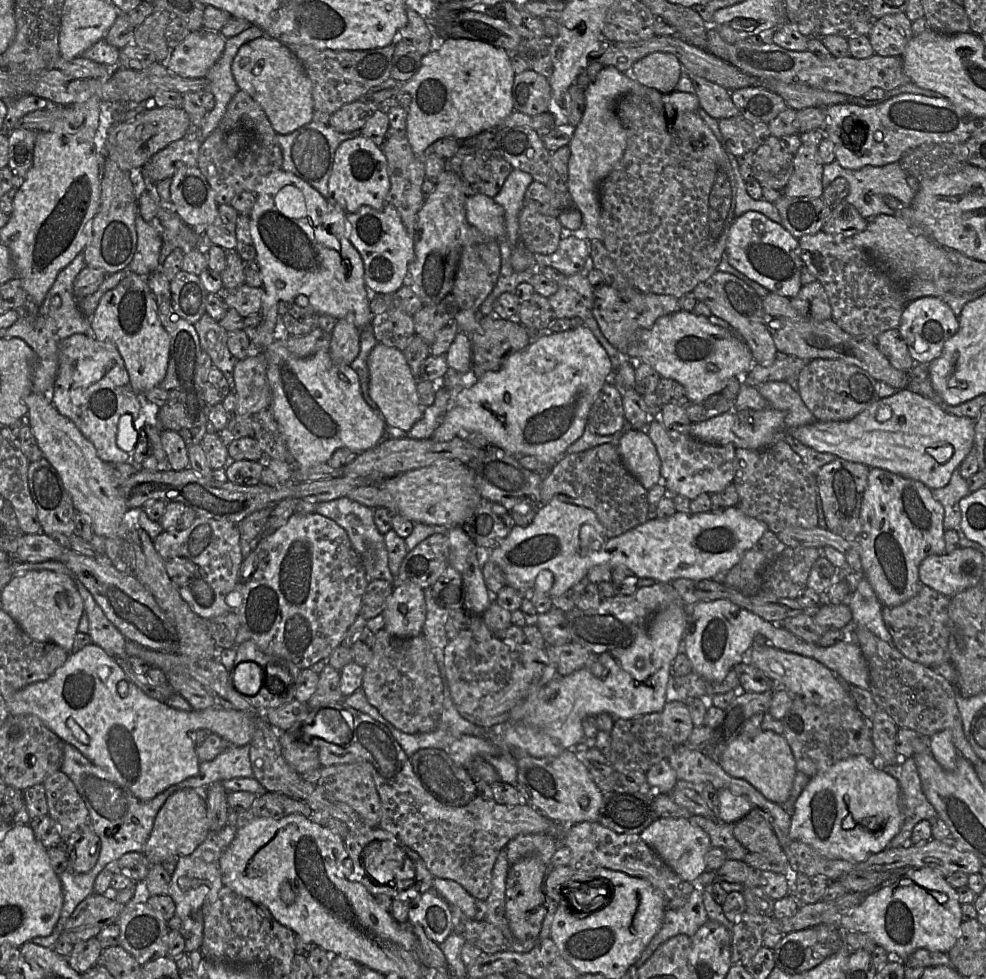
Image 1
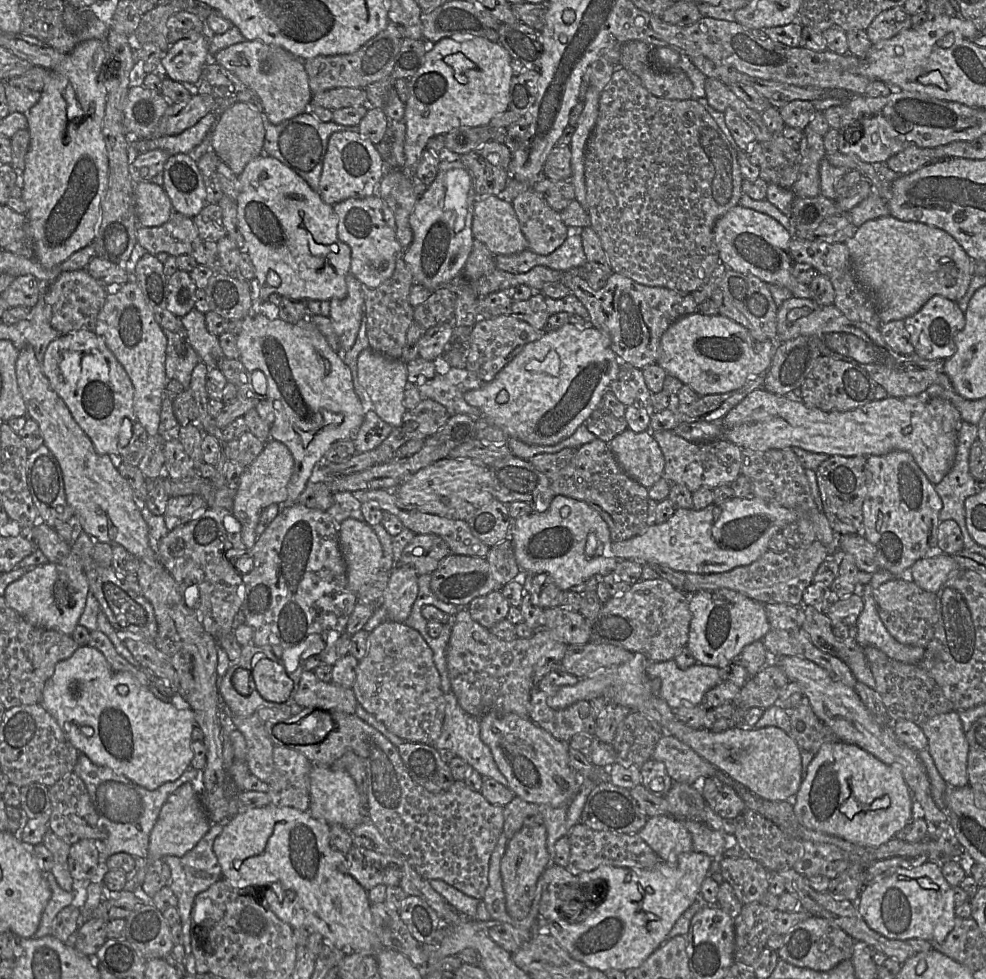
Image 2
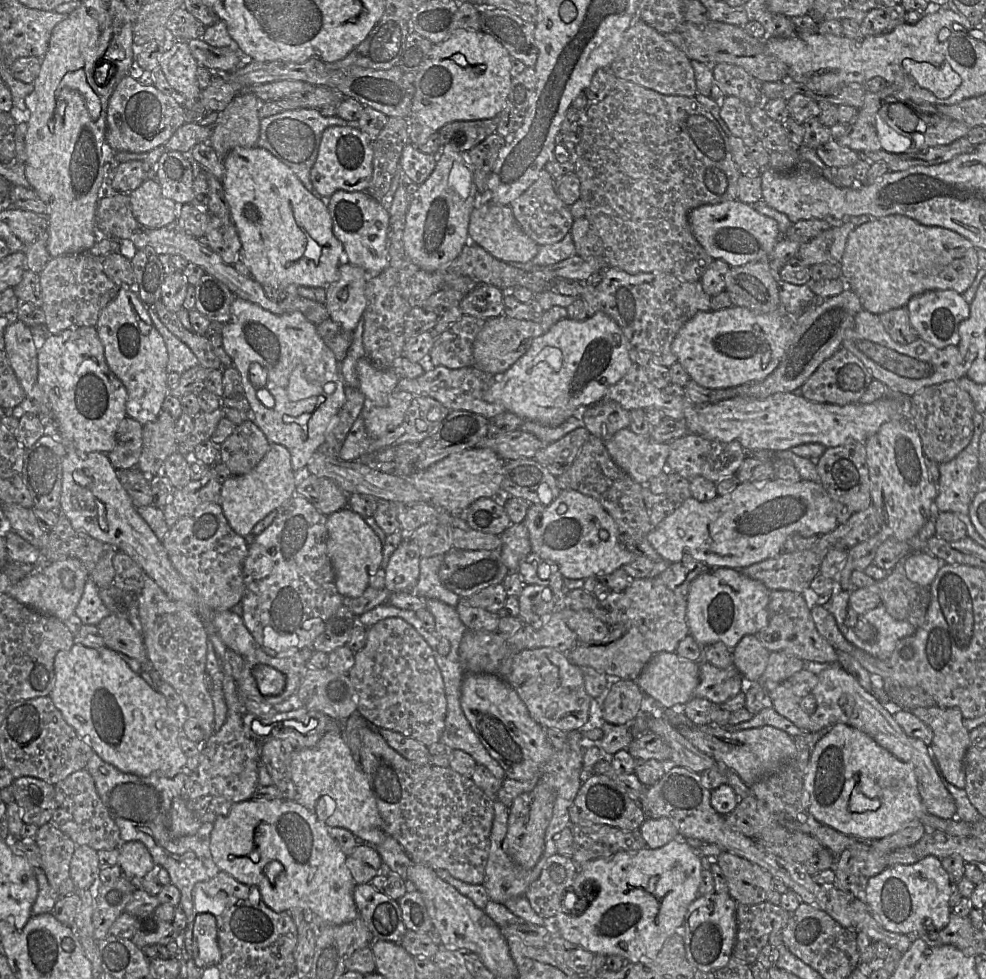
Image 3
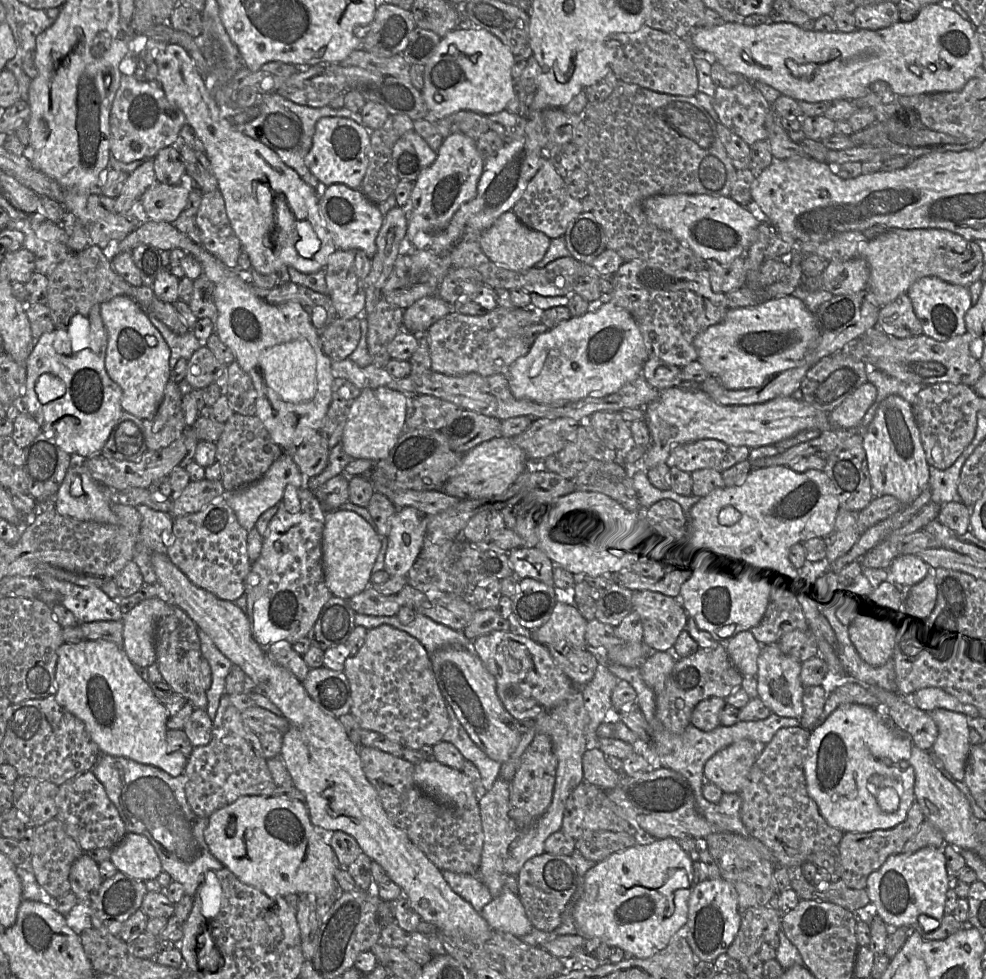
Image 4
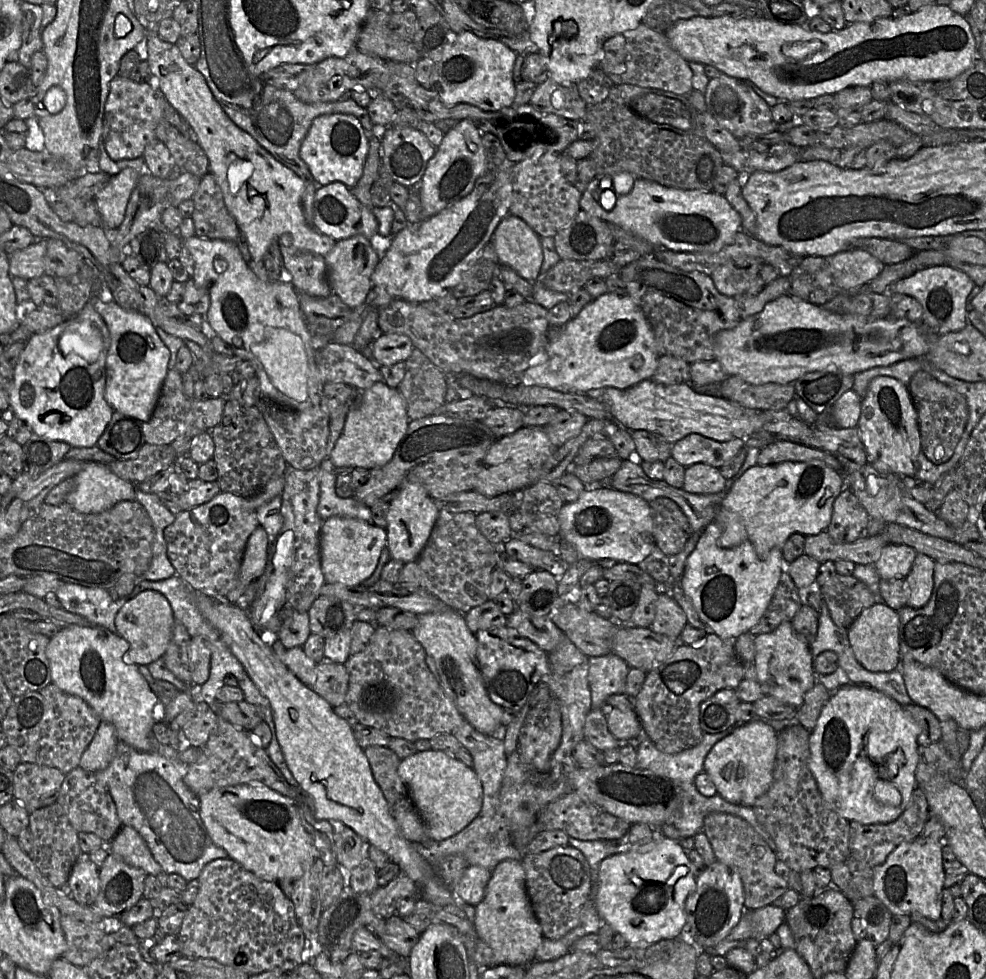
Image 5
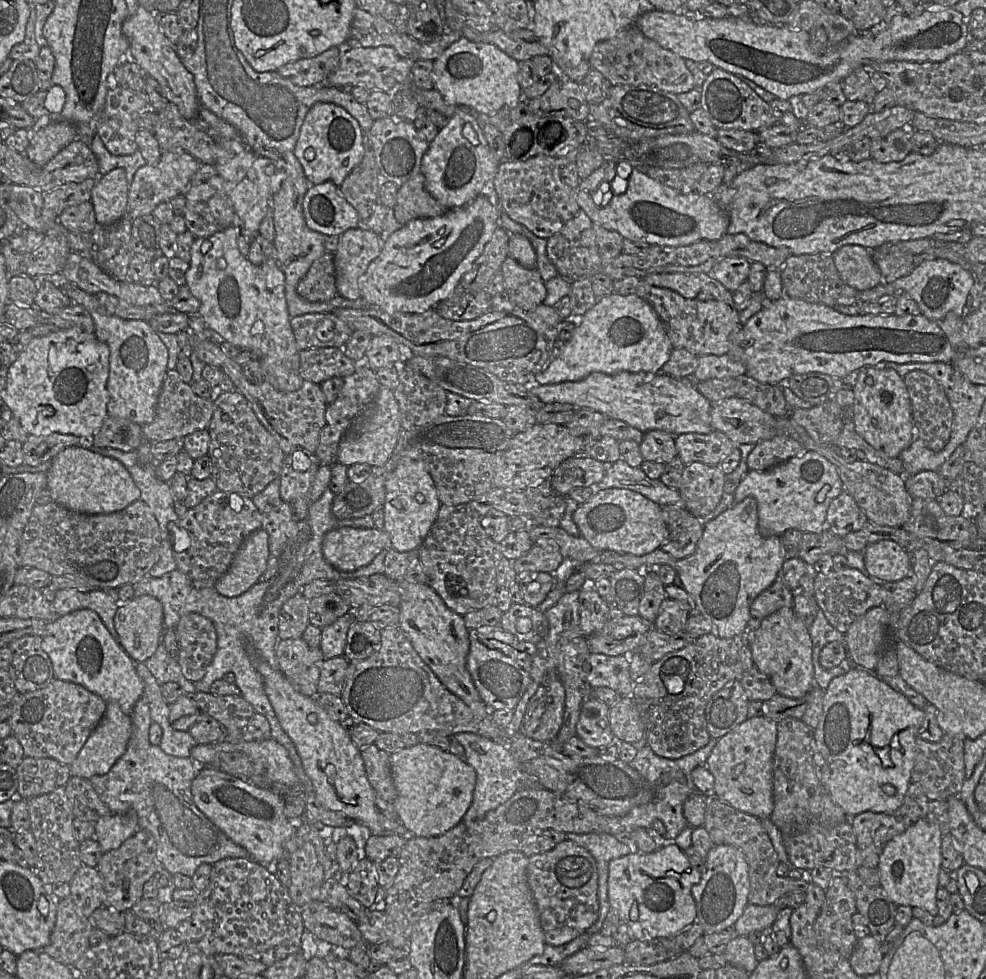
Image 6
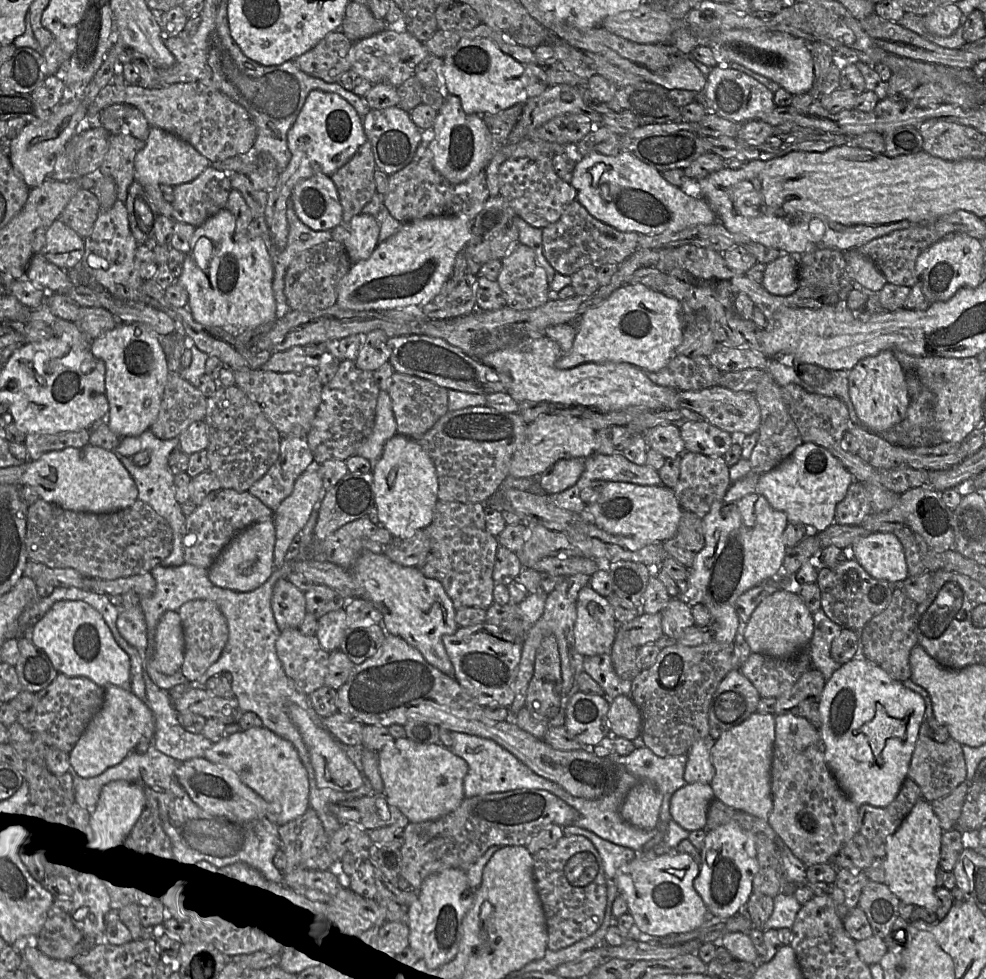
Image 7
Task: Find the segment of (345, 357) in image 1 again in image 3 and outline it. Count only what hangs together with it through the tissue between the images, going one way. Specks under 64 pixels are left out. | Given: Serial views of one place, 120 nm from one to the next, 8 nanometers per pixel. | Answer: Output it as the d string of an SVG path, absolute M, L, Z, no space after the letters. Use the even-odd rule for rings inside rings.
M343 261L336 281L327 286L326 307L330 318L353 333L366 308L366 283L369 274L361 267Z

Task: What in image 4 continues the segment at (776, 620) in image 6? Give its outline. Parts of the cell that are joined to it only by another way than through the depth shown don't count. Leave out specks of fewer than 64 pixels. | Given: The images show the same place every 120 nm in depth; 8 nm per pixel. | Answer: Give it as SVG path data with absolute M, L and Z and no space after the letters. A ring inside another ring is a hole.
M779 643L762 645L758 658L758 694L763 703L772 713L782 716L800 719L803 714L804 686L800 680L801 662L784 654Z

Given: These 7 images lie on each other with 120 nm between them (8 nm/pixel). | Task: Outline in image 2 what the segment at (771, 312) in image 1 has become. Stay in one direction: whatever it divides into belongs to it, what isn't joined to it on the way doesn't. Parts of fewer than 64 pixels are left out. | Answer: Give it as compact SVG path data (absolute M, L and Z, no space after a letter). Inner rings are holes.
M795 298L786 300L777 311L777 343L786 342L799 336L813 337L818 345L821 356L850 362L867 371L870 377L882 386L892 397L925 396L926 389L944 373L945 360L927 360L915 353L903 355L893 351L883 340L879 328L864 322L849 320L834 304L822 306L811 298Z

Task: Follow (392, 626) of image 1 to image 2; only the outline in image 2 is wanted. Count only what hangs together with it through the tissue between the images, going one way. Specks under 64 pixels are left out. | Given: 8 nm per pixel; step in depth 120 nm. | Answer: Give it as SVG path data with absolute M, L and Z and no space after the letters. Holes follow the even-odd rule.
M397 564L390 572L382 600L387 619L404 623L411 613L417 594L418 574L410 566Z

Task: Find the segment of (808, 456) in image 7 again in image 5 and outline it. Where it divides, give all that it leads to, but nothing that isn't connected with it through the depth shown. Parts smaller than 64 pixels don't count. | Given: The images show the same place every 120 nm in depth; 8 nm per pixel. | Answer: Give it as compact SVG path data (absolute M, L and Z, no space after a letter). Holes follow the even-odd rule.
M821 460L781 462L774 465L751 467L725 489L724 498L714 519L722 530L718 545L722 548L732 548L744 541L749 541L754 546L757 555L760 558L766 558L771 549L775 547L781 549L793 533L811 536L827 530L832 517L834 501L842 490L842 473L827 466Z

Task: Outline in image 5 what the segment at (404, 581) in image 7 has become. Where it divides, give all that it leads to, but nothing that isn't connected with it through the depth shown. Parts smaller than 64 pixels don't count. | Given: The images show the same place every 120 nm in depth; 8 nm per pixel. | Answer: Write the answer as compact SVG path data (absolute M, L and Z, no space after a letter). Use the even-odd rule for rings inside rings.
M448 608L441 612L417 615L417 624L411 633L423 647L431 673L464 719L477 731L504 739L504 709L495 704L488 695L477 660L477 641L466 625L464 614Z

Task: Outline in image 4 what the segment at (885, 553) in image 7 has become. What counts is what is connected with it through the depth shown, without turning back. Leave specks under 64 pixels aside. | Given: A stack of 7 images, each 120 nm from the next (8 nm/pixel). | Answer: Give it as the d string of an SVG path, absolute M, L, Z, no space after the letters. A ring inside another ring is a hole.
M901 554L888 567L888 580L901 588L908 588L922 581L931 567L912 554Z

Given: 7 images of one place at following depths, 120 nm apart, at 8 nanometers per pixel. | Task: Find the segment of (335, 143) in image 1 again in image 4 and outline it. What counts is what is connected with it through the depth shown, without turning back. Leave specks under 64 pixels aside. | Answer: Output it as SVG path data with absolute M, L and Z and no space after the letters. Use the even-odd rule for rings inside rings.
M277 93L259 96L258 103L255 105L258 105L260 109L259 115L247 123L236 126L237 129L246 136L260 141L273 150L286 165L293 168L299 176L314 189L318 186L319 181L306 165L306 156L312 147L317 121L323 117L338 116L351 119L363 125L360 112L351 111L346 107L333 109L329 106L321 108L303 106Z

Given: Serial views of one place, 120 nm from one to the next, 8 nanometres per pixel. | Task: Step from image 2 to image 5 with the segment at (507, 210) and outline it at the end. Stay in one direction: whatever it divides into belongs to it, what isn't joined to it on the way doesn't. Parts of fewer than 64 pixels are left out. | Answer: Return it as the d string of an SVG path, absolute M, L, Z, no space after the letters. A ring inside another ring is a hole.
M512 214L505 216L494 231L490 244L499 265L509 266L530 282L538 280L543 262L540 236L522 219Z

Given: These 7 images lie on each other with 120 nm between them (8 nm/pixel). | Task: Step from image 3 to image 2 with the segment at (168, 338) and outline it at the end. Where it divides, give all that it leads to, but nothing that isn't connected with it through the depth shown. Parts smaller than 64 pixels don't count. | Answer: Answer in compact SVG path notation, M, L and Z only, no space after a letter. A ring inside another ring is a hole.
M162 329L167 337L166 377L178 380L184 390L190 389L192 371L201 361L200 357L188 341L179 335Z

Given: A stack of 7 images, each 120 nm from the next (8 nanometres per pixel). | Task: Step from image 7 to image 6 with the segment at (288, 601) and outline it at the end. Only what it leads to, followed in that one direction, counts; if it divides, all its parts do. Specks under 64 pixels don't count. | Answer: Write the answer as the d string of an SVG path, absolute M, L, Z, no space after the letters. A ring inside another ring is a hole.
M297 593L289 598L279 613L278 636L280 640L301 638L309 623L308 602Z

